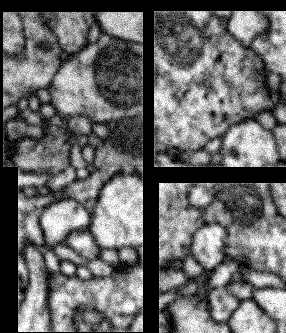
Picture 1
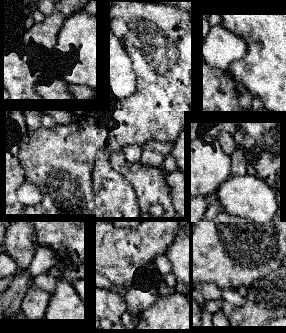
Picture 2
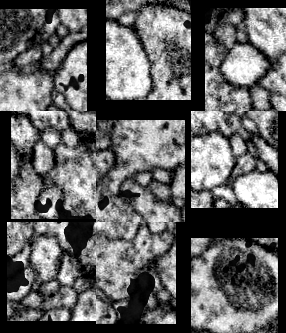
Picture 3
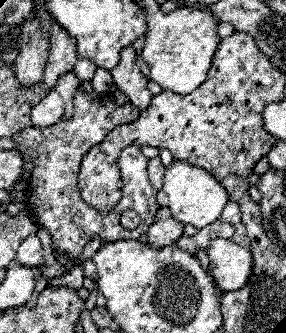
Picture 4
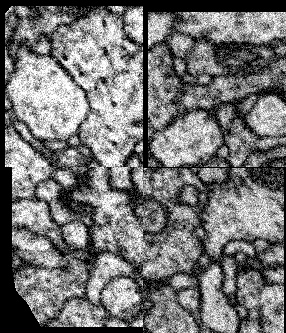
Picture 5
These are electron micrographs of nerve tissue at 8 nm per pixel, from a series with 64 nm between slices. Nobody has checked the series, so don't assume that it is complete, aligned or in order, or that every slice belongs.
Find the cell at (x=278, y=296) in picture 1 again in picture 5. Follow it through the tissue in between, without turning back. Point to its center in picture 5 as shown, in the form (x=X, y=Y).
(x=190, y=298)

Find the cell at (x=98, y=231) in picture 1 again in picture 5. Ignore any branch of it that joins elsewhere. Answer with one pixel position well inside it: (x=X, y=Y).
(x=44, y=95)

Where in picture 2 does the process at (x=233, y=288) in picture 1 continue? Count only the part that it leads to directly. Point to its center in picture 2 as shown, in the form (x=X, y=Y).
(x=47, y=283)

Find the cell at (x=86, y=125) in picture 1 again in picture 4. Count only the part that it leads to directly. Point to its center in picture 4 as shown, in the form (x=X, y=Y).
(x=100, y=316)

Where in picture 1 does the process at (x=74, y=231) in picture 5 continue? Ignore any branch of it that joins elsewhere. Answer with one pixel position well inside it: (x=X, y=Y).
(x=199, y=197)

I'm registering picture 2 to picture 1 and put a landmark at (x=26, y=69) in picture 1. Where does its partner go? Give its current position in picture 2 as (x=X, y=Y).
(x=145, y=236)

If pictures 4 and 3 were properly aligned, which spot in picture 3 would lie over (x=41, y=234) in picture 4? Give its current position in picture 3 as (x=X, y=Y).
(x=97, y=292)

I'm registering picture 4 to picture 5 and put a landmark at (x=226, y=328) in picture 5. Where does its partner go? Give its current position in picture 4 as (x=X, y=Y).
(x=12, y=293)

